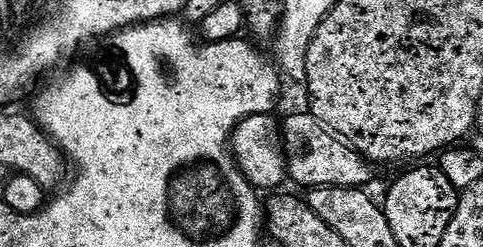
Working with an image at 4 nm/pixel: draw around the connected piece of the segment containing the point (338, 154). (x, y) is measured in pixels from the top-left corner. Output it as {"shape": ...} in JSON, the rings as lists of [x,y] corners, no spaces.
{"shape":[[[310,113],[282,118],[281,148],[287,162],[287,175],[299,185],[307,185],[308,190],[334,187],[336,189],[354,189],[367,187],[371,181],[372,162],[348,149],[340,138],[327,132],[315,122]]]}

